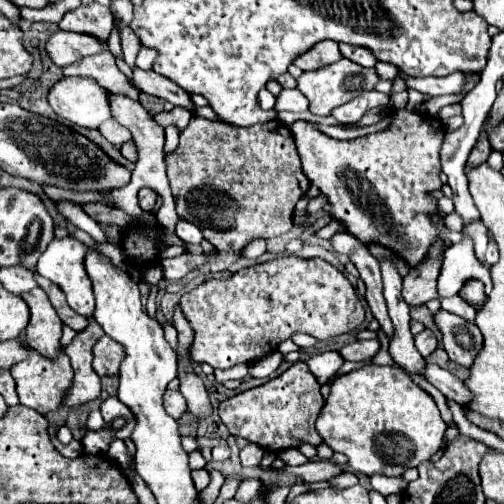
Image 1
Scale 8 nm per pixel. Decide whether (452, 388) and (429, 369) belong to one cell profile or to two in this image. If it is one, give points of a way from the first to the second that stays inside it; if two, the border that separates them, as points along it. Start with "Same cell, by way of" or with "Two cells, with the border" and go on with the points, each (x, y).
Same cell, by way of (442, 377)

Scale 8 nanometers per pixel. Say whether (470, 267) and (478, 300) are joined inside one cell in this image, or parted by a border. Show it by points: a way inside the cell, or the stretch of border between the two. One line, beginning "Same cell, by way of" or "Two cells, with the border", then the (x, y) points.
Two cells, with the border (459, 295), (461, 287), (464, 287), (465, 283), (468, 280), (480, 280), (481, 282), (483, 282), (485, 286), (485, 294), (487, 294), (487, 296)

